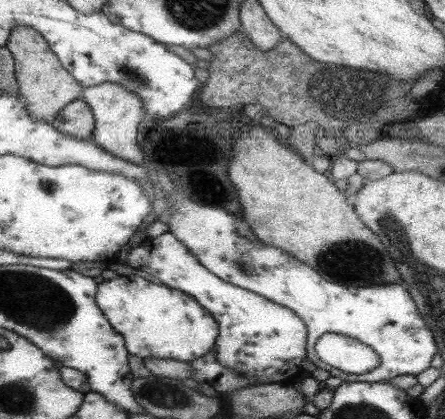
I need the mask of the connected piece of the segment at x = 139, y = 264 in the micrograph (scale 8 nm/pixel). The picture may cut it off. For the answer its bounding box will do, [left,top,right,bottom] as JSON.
[125,232,306,385]

